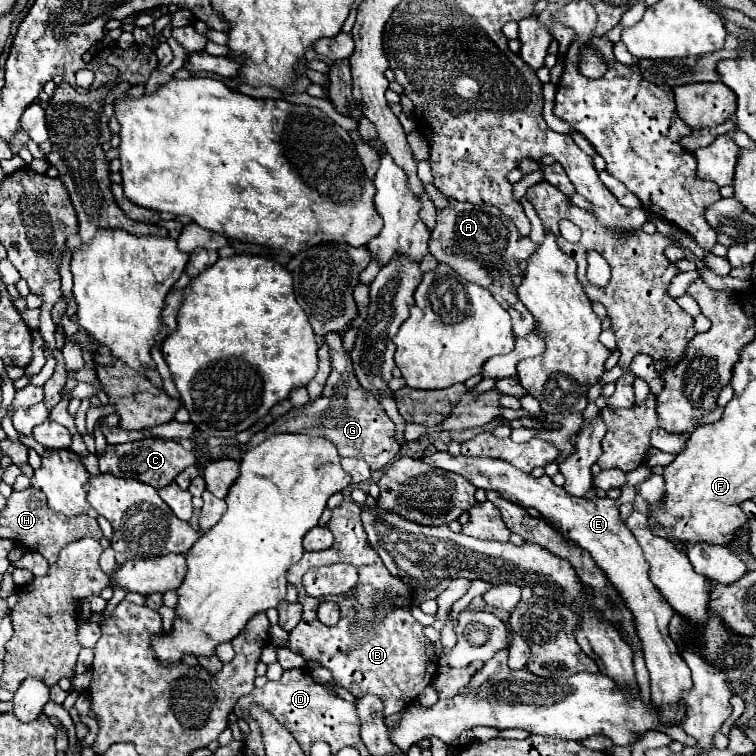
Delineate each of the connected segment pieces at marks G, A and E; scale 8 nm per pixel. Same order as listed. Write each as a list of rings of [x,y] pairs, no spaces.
[[[339,331],[327,333],[327,337],[323,337],[323,343],[329,347],[331,365],[333,365],[333,371],[327,379],[323,395],[305,407],[291,409],[287,415],[279,417],[277,421],[267,425],[263,431],[255,433],[251,437],[251,441],[247,443],[247,447],[259,445],[267,435],[273,435],[273,433],[319,435],[319,437],[331,439],[341,457],[359,457],[359,459],[367,461],[367,465],[373,471],[379,471],[379,469],[387,467],[401,449],[399,443],[395,441],[395,425],[383,411],[381,403],[359,387],[355,373],[353,373],[353,363],[351,363],[349,351],[343,347],[343,335]]]
[[[445,197],[449,207],[437,209],[437,223],[431,231],[429,253],[439,261],[451,265],[467,281],[491,291],[491,295],[509,311],[513,317],[513,331],[517,337],[527,337],[535,329],[535,319],[523,307],[517,297],[517,287],[523,277],[523,267],[527,257],[535,249],[529,237],[523,237],[513,221],[503,215],[497,207],[481,207],[473,203],[463,203],[453,197]]]
[[[435,451],[433,455],[427,455],[423,457],[423,461],[431,467],[439,467],[439,469],[445,469],[445,471],[453,471],[453,473],[459,473],[461,477],[465,477],[471,485],[475,485],[477,489],[485,489],[485,491],[497,491],[499,495],[503,495],[503,499],[511,499],[513,503],[521,505],[521,507],[535,507],[541,517],[551,525],[555,527],[563,537],[575,541],[581,549],[589,551],[589,555],[595,559],[595,563],[599,567],[603,567],[605,575],[611,579],[611,583],[615,583],[615,587],[619,587],[619,591],[623,591],[623,599],[627,599],[627,605],[631,607],[631,611],[635,611],[635,627],[639,627],[639,637],[643,639],[643,657],[645,657],[645,665],[649,669],[649,675],[651,675],[651,701],[661,719],[665,723],[675,723],[675,725],[681,725],[681,721],[677,721],[677,715],[683,711],[683,693],[691,691],[693,687],[693,681],[691,681],[691,671],[687,667],[687,663],[679,657],[679,653],[675,651],[675,643],[671,643],[671,637],[667,635],[667,623],[671,621],[671,607],[669,603],[665,603],[663,595],[659,593],[659,589],[649,581],[649,563],[645,561],[643,553],[641,553],[641,547],[637,543],[637,539],[633,537],[633,533],[625,527],[625,523],[619,519],[619,501],[615,499],[579,499],[579,497],[573,497],[573,495],[567,495],[563,487],[557,487],[551,477],[543,475],[543,477],[533,477],[531,473],[525,473],[525,471],[519,471],[517,467],[513,467],[511,463],[507,461],[499,461],[499,459],[491,459],[491,457],[467,457],[467,455],[457,455],[453,457],[451,453],[447,451]]]

